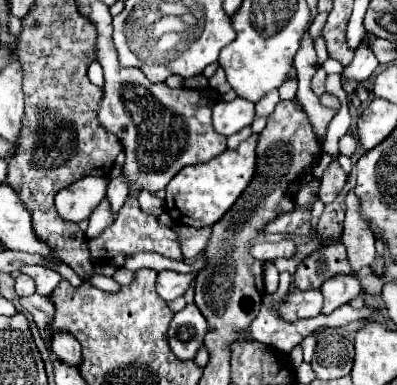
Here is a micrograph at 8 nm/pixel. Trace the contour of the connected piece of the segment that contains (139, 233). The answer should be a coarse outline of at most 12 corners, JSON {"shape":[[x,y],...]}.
{"shape":[[128,196],[116,220],[88,240],[90,254],[108,262],[160,252],[184,260],[178,234],[160,226]]}

